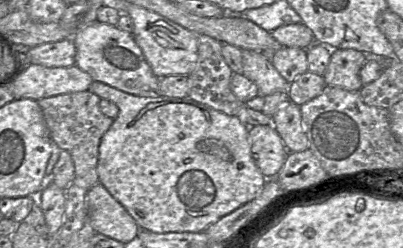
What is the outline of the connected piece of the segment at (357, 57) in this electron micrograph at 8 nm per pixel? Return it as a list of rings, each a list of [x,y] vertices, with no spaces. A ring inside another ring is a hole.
[[[336,49],[323,75],[326,85],[348,91],[360,91],[363,84],[359,73],[367,55],[355,49]]]

